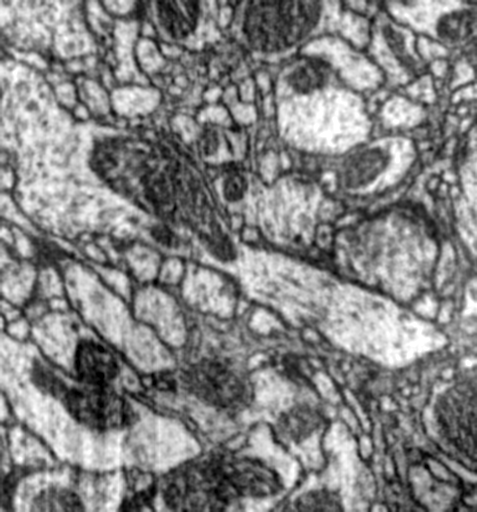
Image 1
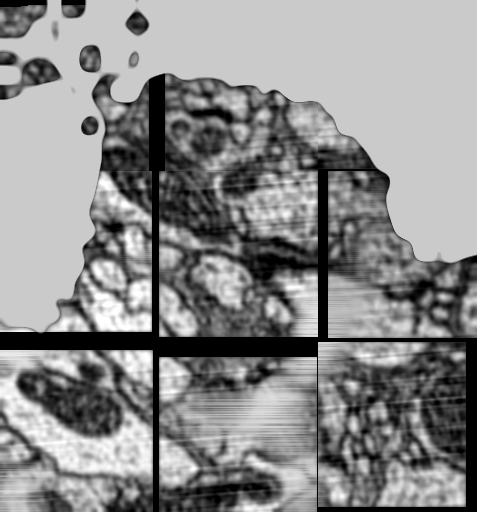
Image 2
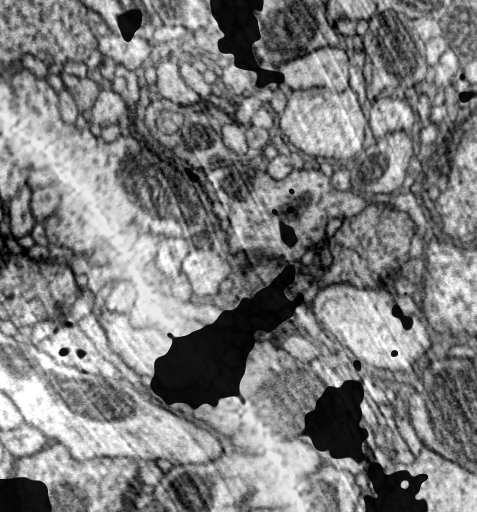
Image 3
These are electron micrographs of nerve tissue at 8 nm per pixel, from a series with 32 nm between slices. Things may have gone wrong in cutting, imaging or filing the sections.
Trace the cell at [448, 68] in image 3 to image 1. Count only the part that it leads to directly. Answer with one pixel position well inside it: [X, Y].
[463, 74]

